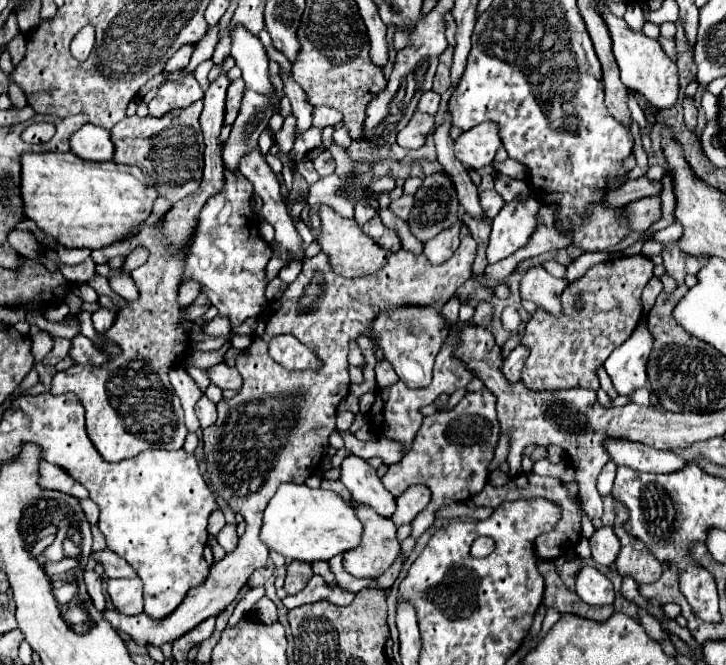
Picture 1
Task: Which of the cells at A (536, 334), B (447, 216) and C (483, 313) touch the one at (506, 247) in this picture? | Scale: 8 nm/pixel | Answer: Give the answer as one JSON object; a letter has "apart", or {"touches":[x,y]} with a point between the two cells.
{"A":"apart","B":"apart","C":"apart"}

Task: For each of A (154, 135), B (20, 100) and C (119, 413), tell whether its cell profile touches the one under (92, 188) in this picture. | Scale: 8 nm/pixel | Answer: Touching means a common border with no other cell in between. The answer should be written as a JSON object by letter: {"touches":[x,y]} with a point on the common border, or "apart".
{"A":{"touches":[142,172]},"B":"apart","C":{"touches":[110,244]}}

